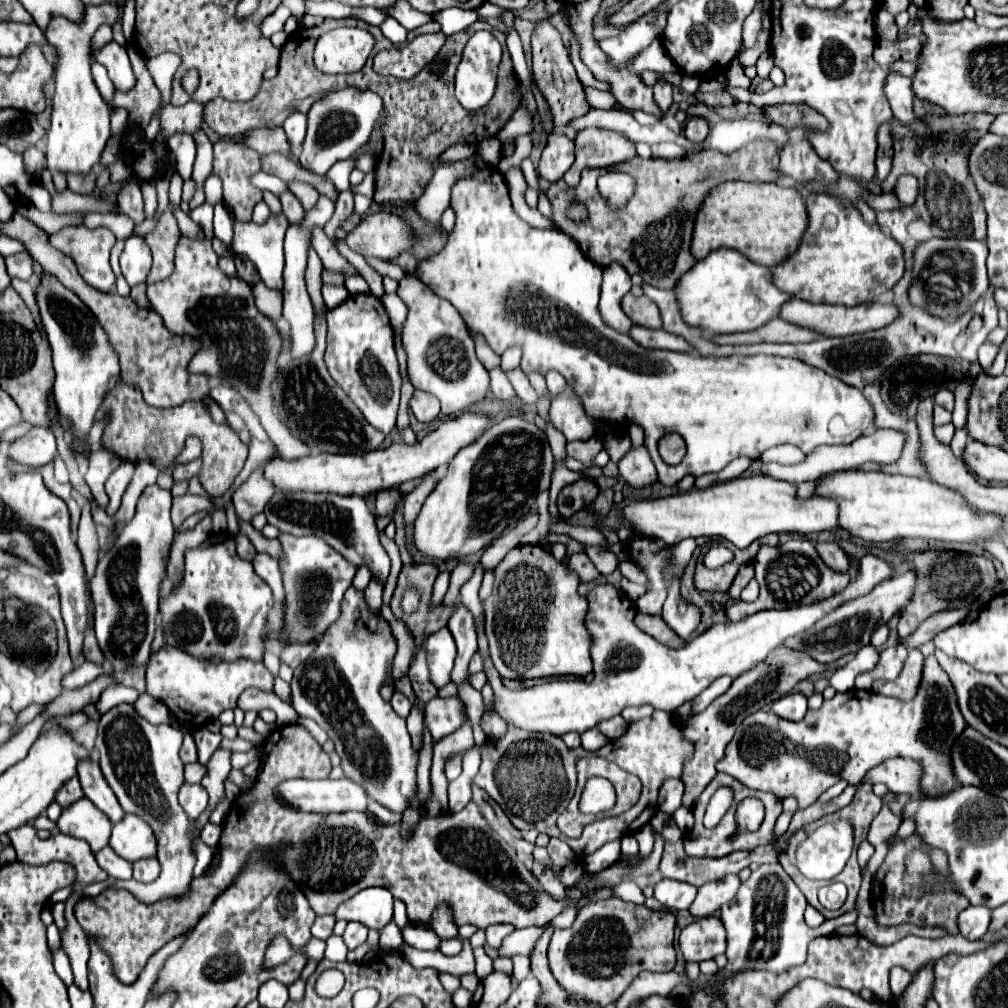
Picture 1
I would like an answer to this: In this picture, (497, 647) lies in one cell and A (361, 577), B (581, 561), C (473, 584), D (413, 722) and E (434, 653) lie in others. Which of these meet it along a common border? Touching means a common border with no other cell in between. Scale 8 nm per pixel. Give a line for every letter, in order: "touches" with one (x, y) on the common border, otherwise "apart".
A: apart
B: touches (575, 572)
C: touches (483, 611)
D: apart
E: apart

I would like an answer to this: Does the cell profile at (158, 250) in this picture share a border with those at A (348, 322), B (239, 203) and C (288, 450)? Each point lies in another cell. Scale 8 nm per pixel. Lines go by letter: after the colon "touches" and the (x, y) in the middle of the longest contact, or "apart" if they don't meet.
A: apart
B: apart
C: touches (173, 264)

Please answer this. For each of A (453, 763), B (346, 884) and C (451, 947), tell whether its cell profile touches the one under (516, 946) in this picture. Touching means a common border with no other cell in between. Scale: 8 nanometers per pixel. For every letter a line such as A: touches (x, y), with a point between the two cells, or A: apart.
A: apart
B: touches (529, 926)
C: apart

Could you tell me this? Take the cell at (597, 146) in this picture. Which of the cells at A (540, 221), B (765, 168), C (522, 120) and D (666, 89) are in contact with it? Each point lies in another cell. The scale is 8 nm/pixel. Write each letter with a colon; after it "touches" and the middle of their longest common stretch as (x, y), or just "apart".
A: apart
B: touches (580, 176)
C: apart
D: apart

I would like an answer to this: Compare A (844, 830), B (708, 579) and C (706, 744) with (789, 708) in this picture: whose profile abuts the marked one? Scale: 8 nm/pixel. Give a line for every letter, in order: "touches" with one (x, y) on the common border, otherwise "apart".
A: apart
B: apart
C: touches (779, 697)

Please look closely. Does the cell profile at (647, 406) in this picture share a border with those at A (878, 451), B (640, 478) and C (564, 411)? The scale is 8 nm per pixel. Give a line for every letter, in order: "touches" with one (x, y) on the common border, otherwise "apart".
A: touches (833, 444)
B: touches (653, 462)
C: touches (580, 400)

